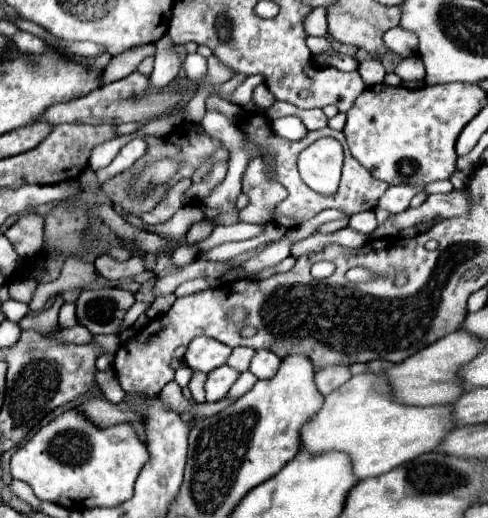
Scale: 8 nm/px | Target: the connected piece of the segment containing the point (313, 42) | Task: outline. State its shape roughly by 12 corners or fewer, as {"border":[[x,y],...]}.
{"border":[[308,36],[314,56],[332,48],[326,37]]}

